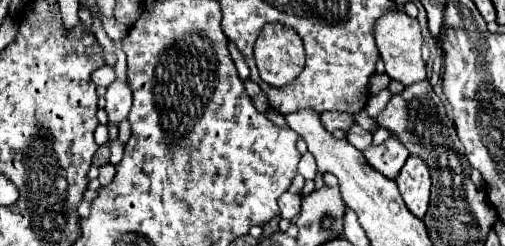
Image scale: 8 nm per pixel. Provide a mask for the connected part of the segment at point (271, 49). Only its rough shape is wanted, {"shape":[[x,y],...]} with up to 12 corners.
{"shape":[[266,24],[255,45],[268,84],[290,84],[304,68],[300,36]]}

